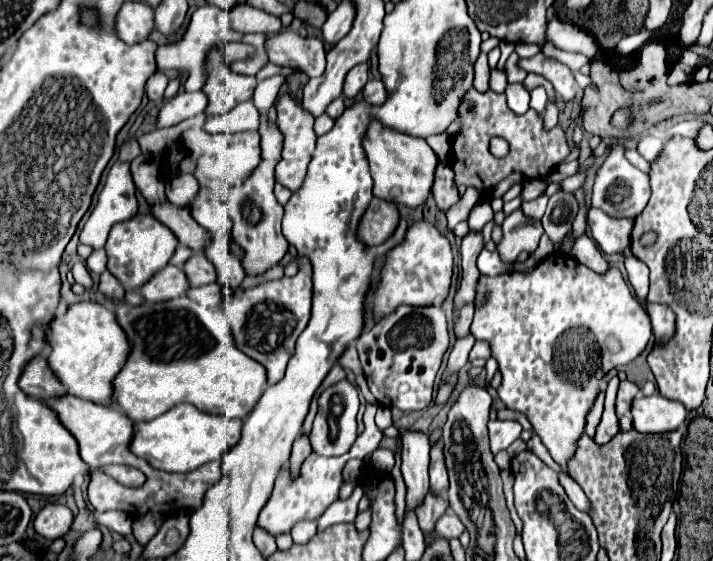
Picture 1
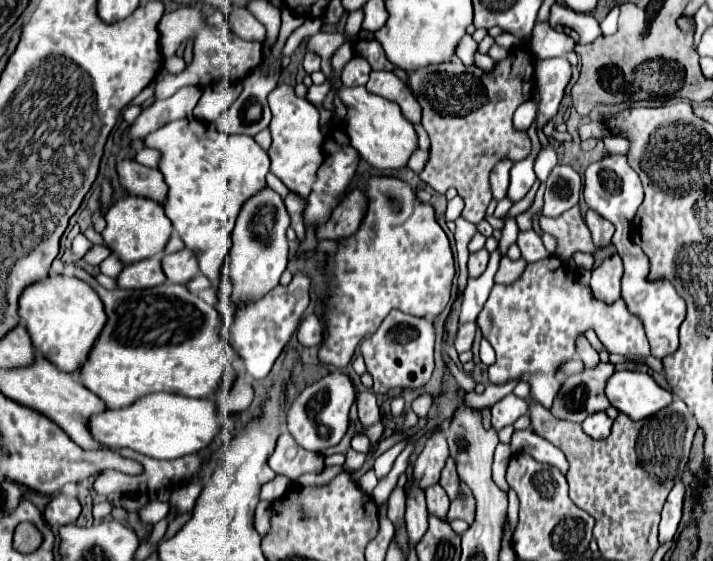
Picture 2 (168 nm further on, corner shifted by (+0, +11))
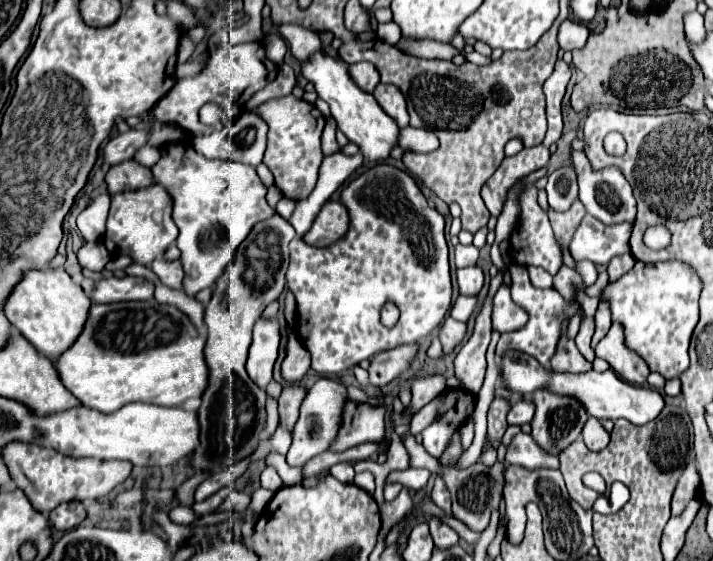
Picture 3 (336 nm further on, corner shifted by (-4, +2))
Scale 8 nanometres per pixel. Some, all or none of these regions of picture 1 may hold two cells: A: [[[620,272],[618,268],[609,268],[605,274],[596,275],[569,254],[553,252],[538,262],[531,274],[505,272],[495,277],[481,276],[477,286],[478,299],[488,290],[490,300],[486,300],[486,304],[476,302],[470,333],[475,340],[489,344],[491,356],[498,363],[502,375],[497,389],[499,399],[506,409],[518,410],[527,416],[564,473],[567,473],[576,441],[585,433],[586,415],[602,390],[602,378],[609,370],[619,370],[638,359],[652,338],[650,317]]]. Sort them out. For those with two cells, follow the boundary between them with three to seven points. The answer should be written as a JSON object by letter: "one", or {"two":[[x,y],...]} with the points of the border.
{"A":"one"}

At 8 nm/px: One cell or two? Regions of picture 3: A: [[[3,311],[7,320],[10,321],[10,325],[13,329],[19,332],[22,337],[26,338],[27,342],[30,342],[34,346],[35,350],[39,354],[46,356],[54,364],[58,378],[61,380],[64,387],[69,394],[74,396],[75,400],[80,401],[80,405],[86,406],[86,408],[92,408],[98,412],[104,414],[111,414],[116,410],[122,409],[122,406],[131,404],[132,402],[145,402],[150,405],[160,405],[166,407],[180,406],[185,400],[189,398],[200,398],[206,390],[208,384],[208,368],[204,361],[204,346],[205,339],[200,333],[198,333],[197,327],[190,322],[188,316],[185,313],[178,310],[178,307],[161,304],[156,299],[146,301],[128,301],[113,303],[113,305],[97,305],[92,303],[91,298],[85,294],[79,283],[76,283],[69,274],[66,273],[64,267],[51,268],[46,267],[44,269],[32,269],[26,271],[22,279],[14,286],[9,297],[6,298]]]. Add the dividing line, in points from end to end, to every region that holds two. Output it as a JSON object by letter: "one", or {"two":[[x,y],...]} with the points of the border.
{"A":{"two":[[93,303],[88,310],[88,318],[81,331],[69,347],[52,361]]}}

